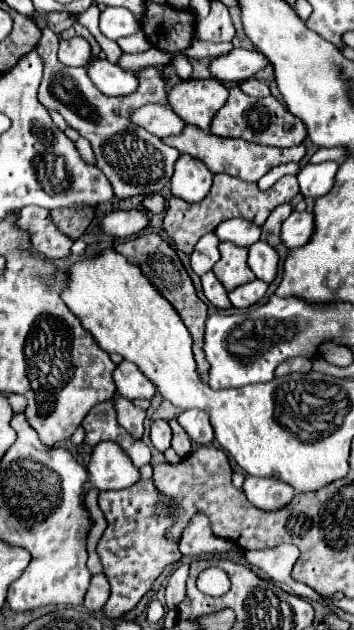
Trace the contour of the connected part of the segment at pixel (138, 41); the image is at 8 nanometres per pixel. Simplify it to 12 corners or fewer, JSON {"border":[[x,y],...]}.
{"border":[[142,29],[116,43],[122,51],[142,53],[152,47]]}

